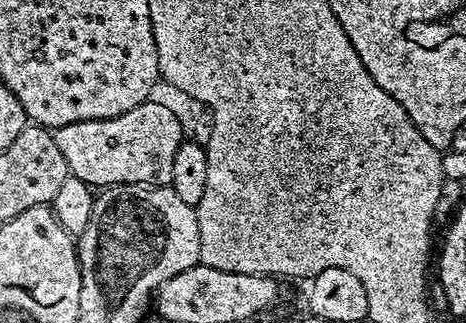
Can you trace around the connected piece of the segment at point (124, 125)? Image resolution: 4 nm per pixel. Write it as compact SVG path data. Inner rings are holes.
M148 101L137 105L137 109L129 109L129 113L121 117L101 121L77 121L73 125L54 128L57 149L61 149L61 157L65 157L68 172L88 183L93 189L115 187L118 183L170 184L173 157L177 157L177 149L185 141L185 123L183 125L175 116L173 108L155 102Z

